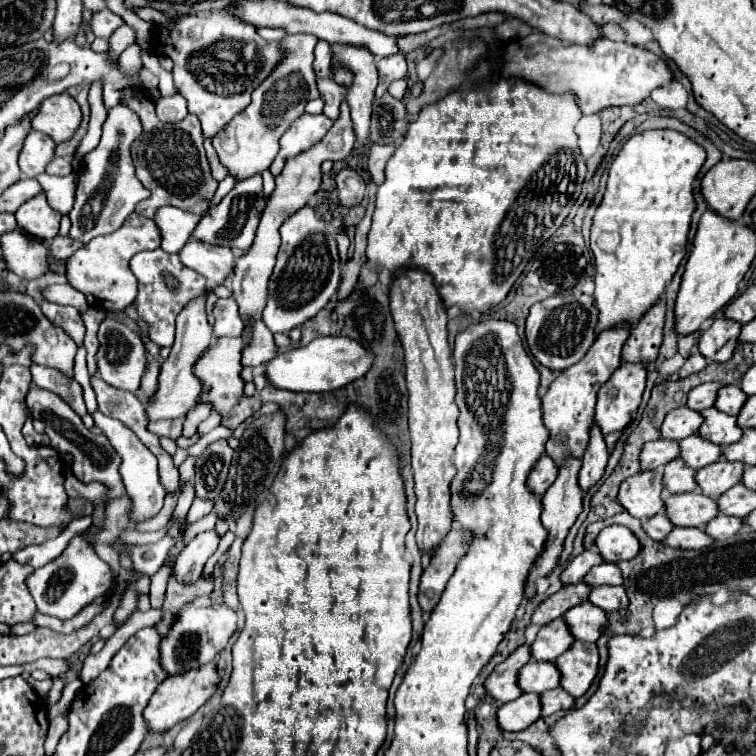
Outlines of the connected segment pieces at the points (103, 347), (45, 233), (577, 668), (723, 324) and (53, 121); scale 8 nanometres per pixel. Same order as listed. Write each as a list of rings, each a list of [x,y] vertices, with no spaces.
[[[106,315],[106,319],[100,325],[98,331],[98,339],[100,339],[100,349],[96,353],[96,361],[98,361],[98,373],[100,377],[116,387],[116,389],[124,389],[134,393],[140,387],[140,377],[146,373],[146,349],[138,337],[138,333],[130,327],[126,327],[126,323],[118,317],[118,315]]]
[[[44,193],[26,201],[14,215],[18,221],[18,229],[34,239],[50,241],[58,233],[60,213],[48,205]]]
[[[574,641],[574,645],[556,659],[556,667],[562,673],[562,689],[572,697],[582,697],[598,675],[598,647],[596,643]]]
[[[718,317],[700,337],[698,349],[708,361],[730,361],[736,341],[740,335],[740,325],[734,321],[726,321],[724,317]]]
[[[64,91],[40,103],[38,115],[32,117],[32,129],[46,133],[56,143],[74,135],[82,119],[78,103]]]

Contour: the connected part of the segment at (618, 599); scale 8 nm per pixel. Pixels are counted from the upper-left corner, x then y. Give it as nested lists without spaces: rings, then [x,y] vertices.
[[[612,585],[596,587],[596,589],[592,589],[588,601],[594,603],[596,607],[604,609],[606,613],[628,607],[628,595],[626,595],[626,589],[622,585],[618,585],[618,587],[612,587]]]

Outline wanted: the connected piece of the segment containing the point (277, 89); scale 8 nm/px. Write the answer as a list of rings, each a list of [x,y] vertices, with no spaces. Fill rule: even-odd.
[[[288,35],[280,41],[286,51],[282,65],[252,93],[252,103],[238,113],[218,135],[214,135],[212,145],[218,153],[220,163],[228,169],[228,173],[236,179],[236,183],[254,177],[270,167],[278,153],[278,139],[284,133],[284,127],[292,125],[298,119],[298,107],[304,107],[308,101],[318,97],[318,89],[314,83],[314,45],[318,37],[314,35]],[[268,121],[276,121],[276,127],[268,127]]]

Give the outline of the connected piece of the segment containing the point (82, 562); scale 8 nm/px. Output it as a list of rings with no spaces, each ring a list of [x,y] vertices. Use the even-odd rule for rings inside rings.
[[[78,535],[70,539],[68,547],[62,551],[60,557],[36,569],[28,577],[26,585],[40,613],[48,613],[58,619],[70,619],[96,597],[104,597],[106,593],[110,593],[110,585],[114,585],[114,579],[110,567],[92,551],[92,545],[82,535]]]

